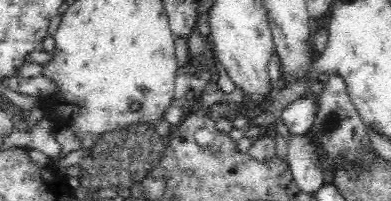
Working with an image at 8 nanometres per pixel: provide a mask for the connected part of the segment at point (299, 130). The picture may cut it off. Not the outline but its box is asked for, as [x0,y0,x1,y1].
[281,95,317,135]

